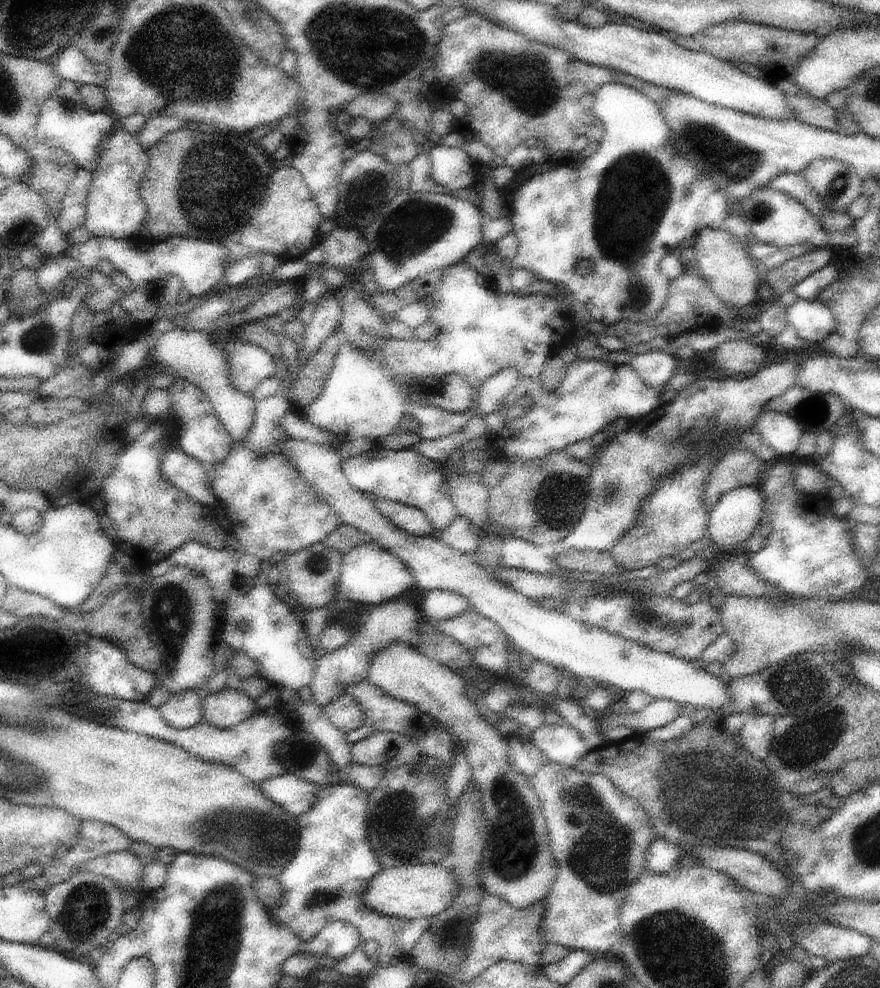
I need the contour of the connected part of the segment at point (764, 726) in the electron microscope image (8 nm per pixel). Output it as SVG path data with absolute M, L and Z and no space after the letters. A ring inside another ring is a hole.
M753 714L747 716L742 730L743 746L754 758L766 762L766 758L772 752L772 742L774 742L775 720L772 715Z

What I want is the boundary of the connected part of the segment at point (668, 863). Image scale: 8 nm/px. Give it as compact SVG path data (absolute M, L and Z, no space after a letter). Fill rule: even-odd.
M656 838L646 852L646 868L654 873L668 873L681 865L686 852L679 844L668 844L664 838Z

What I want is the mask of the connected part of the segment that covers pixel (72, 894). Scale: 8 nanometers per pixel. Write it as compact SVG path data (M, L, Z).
M75 872L68 880L52 885L45 895L46 912L49 914L52 928L51 934L58 938L60 948L66 948L76 954L90 954L94 946L102 944L102 949L117 935L119 926L124 923L124 898L122 890L114 880L93 872Z

